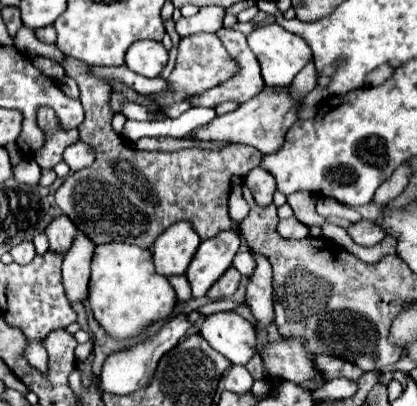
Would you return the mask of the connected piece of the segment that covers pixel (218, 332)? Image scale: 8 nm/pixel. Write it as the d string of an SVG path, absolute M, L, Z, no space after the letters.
M218 312L206 316L200 334L232 364L244 366L256 354L254 326L238 312Z

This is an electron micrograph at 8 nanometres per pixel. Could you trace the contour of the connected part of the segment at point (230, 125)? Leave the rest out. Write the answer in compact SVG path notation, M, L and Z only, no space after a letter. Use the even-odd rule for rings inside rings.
M264 88L258 96L244 102L236 112L216 116L204 128L196 128L196 132L192 132L192 136L186 138L200 142L242 142L254 146L264 156L278 152L280 146L284 144L288 128L296 122L296 108L300 106L300 102L294 102L290 98L288 90L290 88Z

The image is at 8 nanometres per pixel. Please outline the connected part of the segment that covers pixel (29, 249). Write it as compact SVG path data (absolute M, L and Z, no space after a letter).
M22 242L22 244L14 246L14 248L10 250L10 254L12 254L14 262L18 262L18 264L28 264L28 262L32 262L32 258L36 256L32 242Z

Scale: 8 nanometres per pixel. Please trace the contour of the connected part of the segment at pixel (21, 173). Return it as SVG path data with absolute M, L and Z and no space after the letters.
M24 158L20 164L14 166L14 178L20 180L20 184L38 184L40 180L40 166L34 158Z

